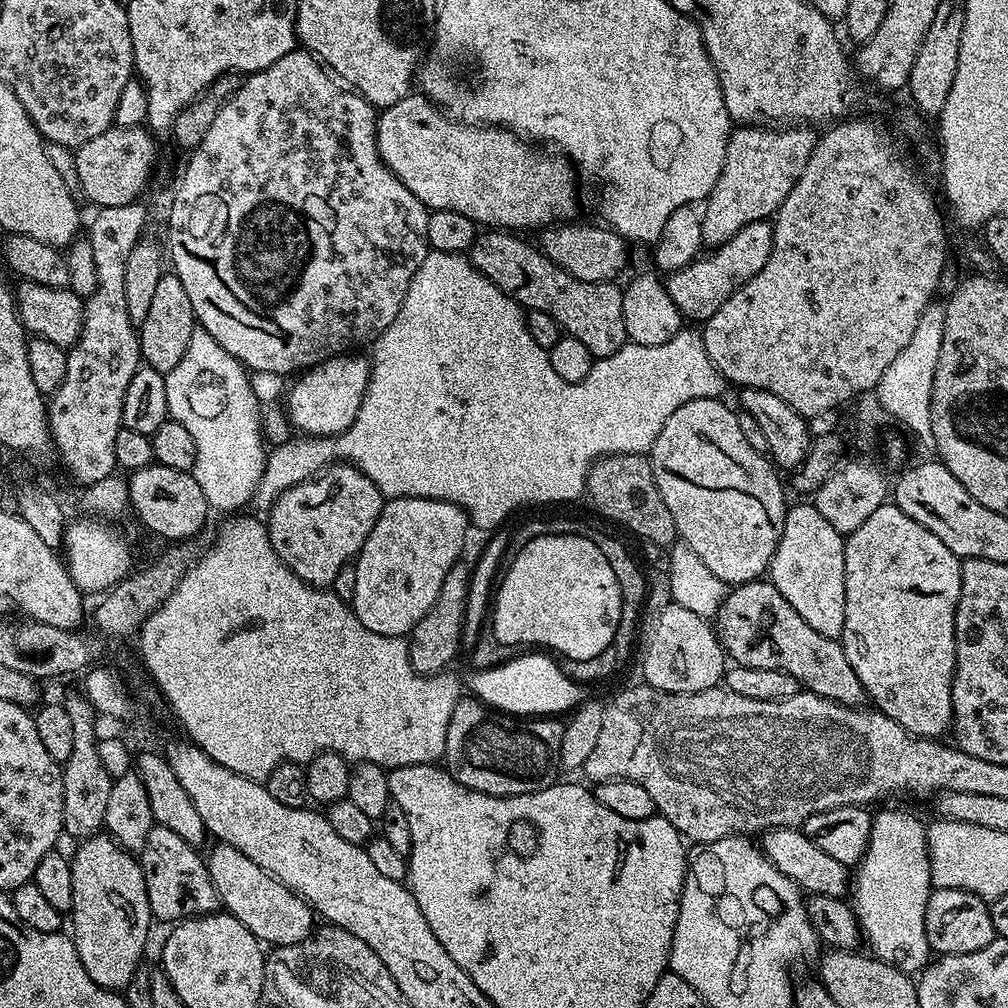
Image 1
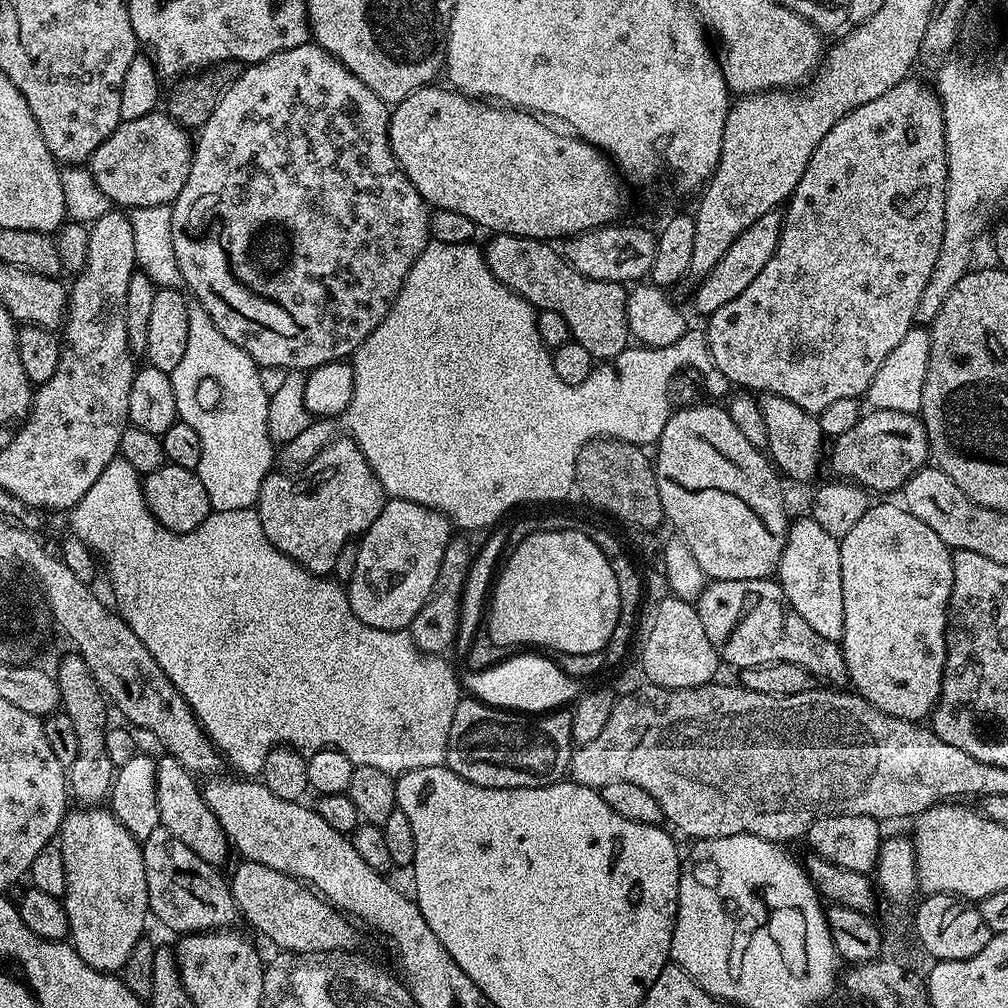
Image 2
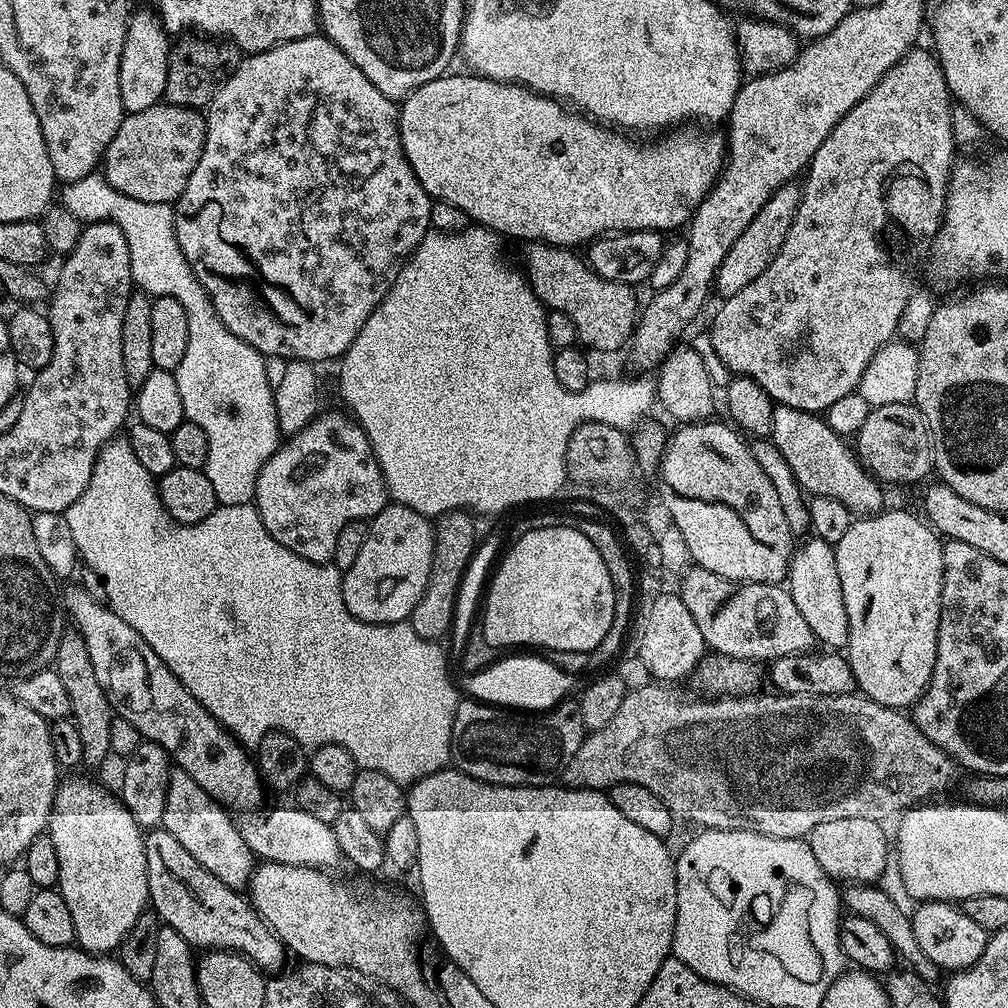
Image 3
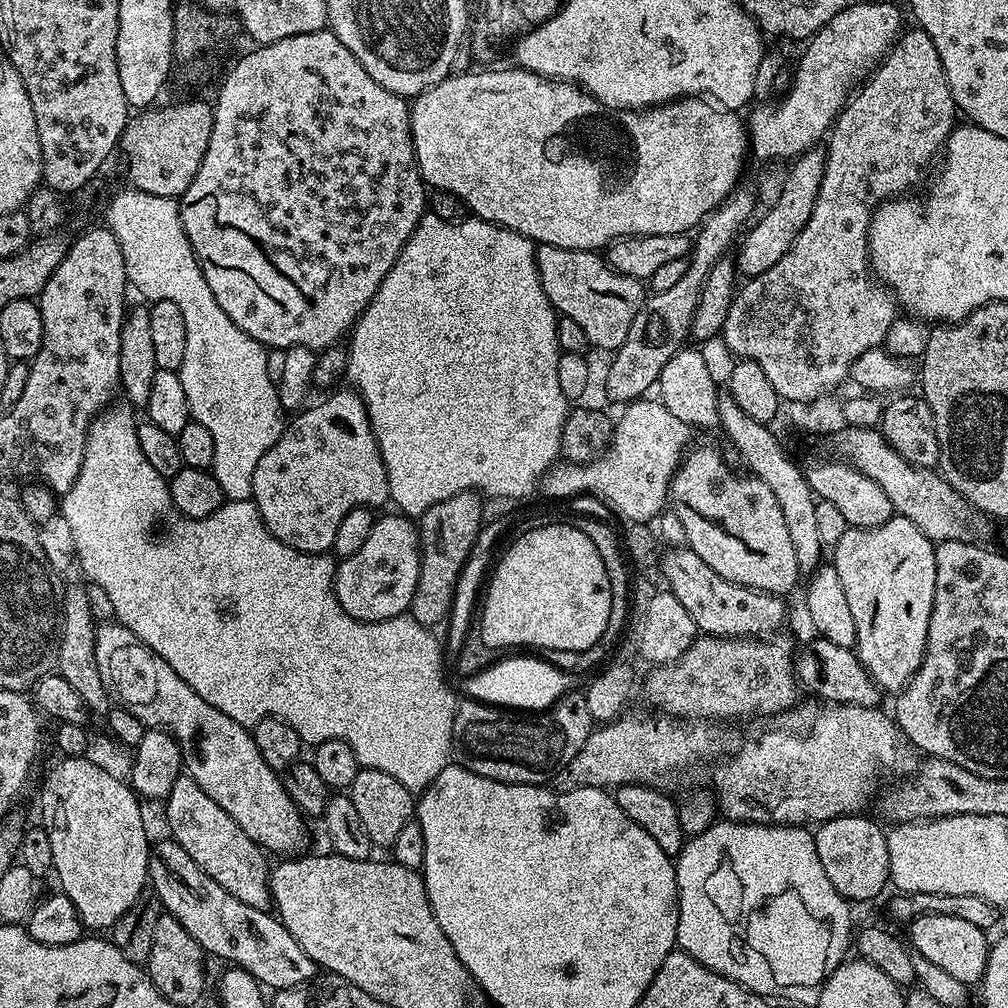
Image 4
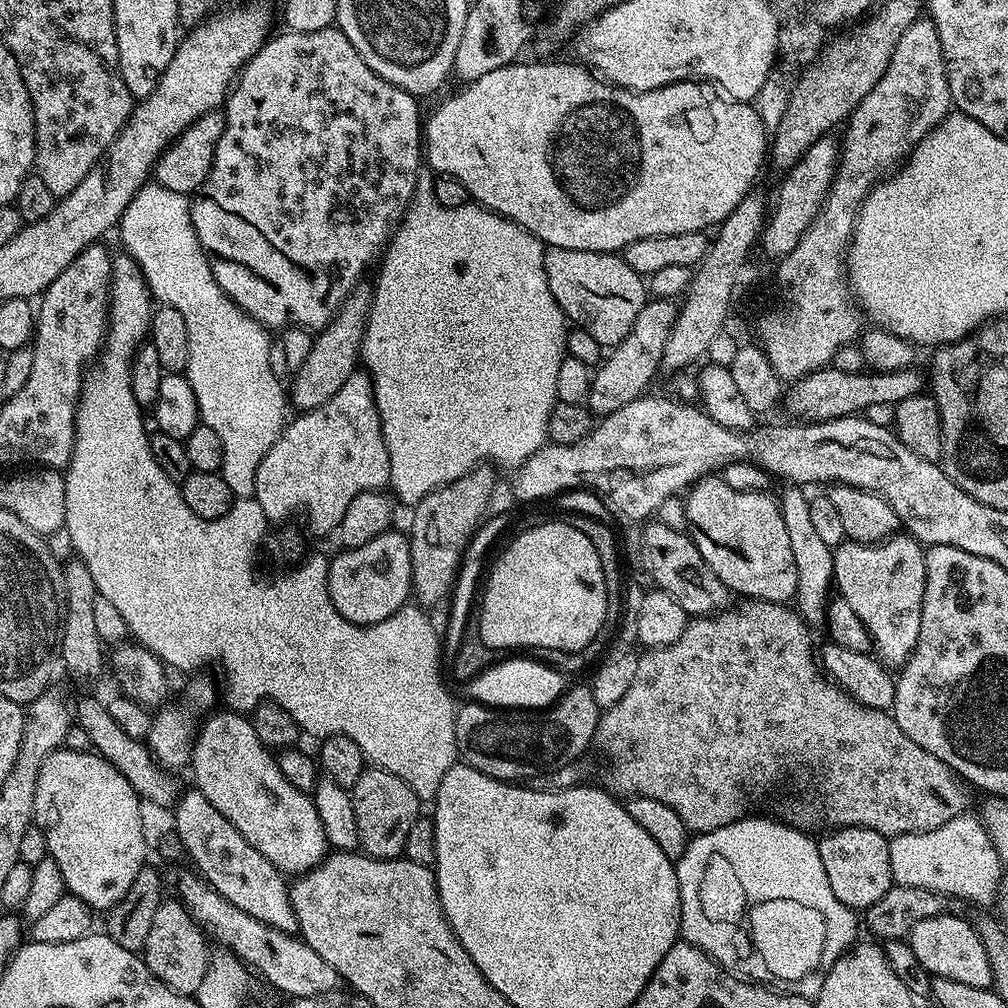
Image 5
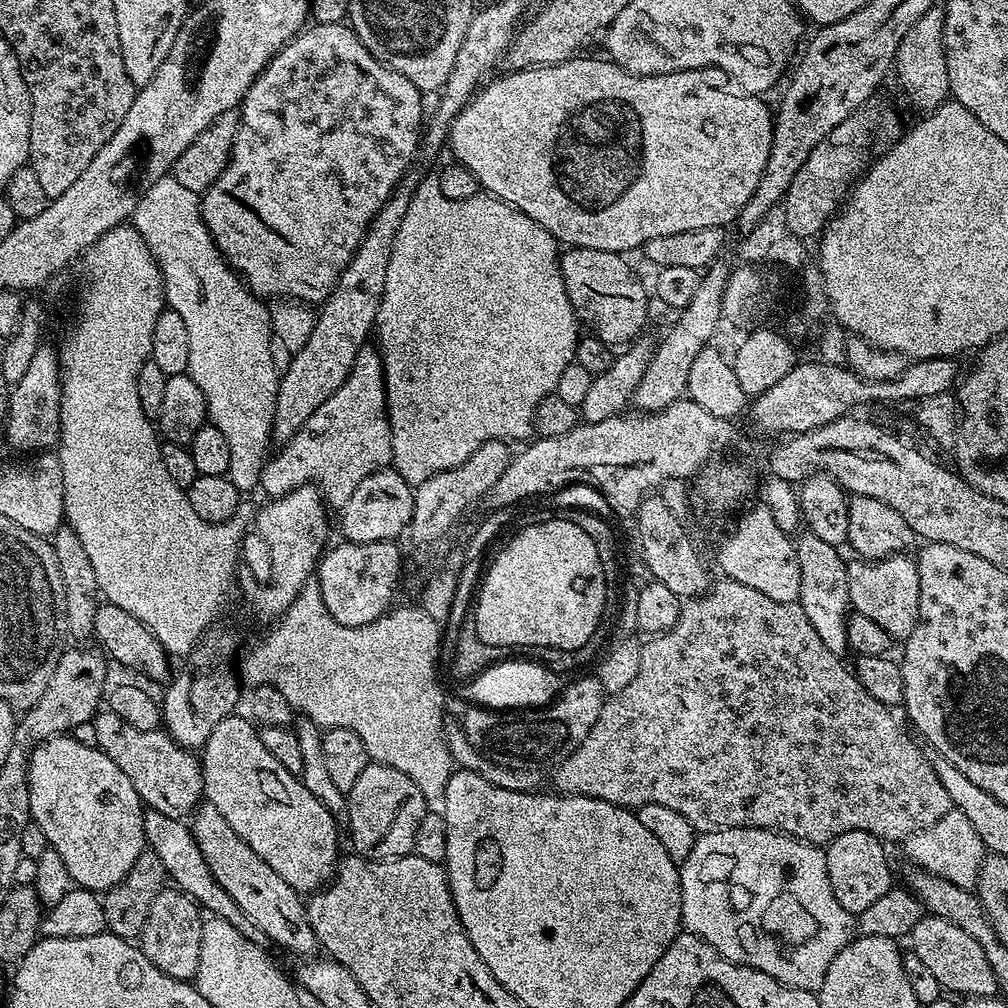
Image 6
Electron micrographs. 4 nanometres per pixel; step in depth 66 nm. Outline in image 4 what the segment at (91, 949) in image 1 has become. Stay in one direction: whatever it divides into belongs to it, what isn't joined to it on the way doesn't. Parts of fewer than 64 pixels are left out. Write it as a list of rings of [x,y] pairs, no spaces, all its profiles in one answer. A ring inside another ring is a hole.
[[[69,756],[49,774],[40,788],[40,820],[54,853],[52,872],[60,879],[59,891],[74,902],[85,929],[111,930],[145,895],[148,878],[150,839],[144,829],[141,801],[127,783],[95,764],[88,756]]]

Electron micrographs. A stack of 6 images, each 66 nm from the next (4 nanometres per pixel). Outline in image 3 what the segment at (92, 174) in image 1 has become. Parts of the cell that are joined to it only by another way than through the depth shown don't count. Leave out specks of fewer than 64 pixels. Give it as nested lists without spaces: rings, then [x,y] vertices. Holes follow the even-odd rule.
[[[167,102],[150,106],[150,110],[127,113],[104,152],[104,177],[114,190],[138,198],[138,202],[175,205],[182,190],[186,190],[186,182],[190,182],[190,174],[194,174],[194,166],[198,166],[198,158],[202,158],[207,125],[203,111]]]

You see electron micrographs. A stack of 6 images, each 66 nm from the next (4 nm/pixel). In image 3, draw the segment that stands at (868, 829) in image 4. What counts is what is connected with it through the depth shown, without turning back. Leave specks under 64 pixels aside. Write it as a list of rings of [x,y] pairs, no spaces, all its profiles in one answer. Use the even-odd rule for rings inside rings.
[[[838,818],[834,822],[818,822],[807,834],[810,850],[818,858],[818,866],[833,881],[848,884],[876,884],[884,867],[890,864],[890,836],[884,833],[885,825],[870,818]]]

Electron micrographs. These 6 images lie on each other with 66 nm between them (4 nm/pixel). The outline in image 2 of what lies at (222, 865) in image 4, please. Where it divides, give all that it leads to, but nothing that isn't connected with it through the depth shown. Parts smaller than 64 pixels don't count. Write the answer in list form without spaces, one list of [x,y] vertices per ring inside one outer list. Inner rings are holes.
[[[164,754],[156,760],[156,793],[158,794],[158,810],[160,823],[174,838],[186,842],[202,862],[223,865],[223,860],[230,853],[230,841],[218,818],[214,818],[214,810],[206,806],[201,785],[196,785],[197,777],[182,766],[174,757]]]

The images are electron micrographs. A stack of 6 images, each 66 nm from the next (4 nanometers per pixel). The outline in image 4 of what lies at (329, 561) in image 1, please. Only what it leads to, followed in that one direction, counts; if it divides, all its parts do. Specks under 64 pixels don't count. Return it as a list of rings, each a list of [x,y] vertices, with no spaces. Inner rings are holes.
[[[336,392],[321,404],[305,407],[287,421],[284,433],[258,461],[254,470],[252,499],[264,519],[264,525],[274,538],[299,552],[324,554],[332,548],[338,526],[346,514],[355,508],[376,510],[379,504],[388,504],[388,479],[382,462],[380,447],[372,433],[372,423],[359,392]]]

